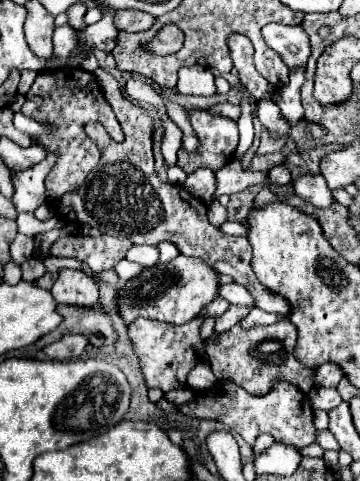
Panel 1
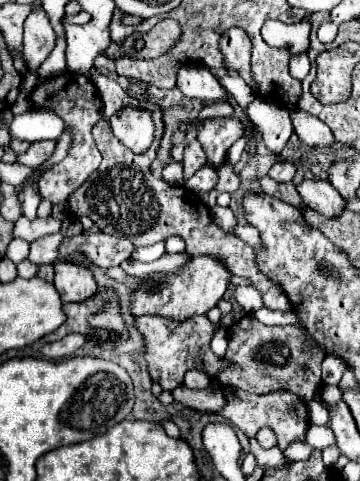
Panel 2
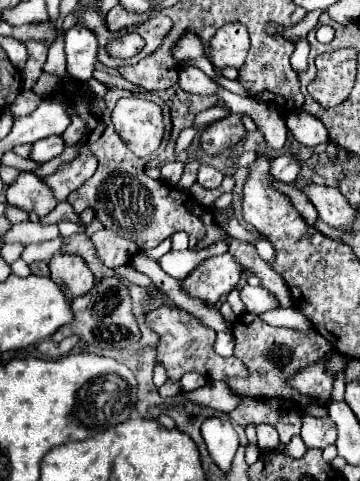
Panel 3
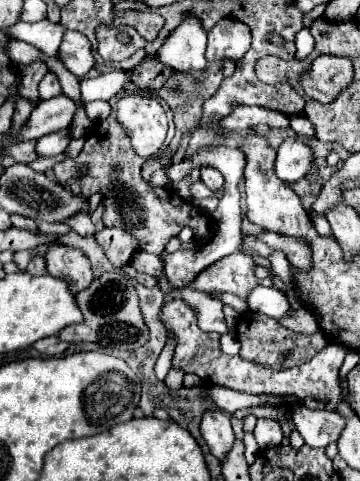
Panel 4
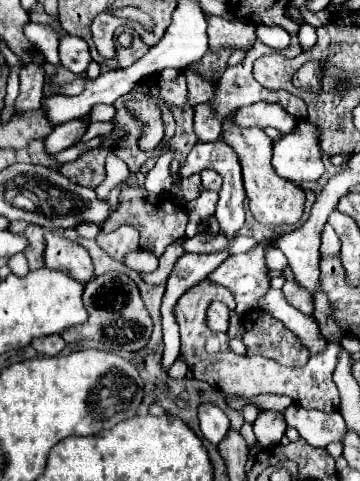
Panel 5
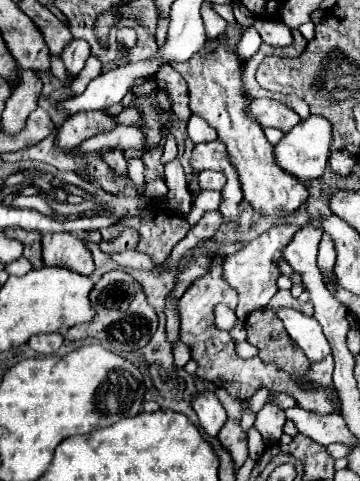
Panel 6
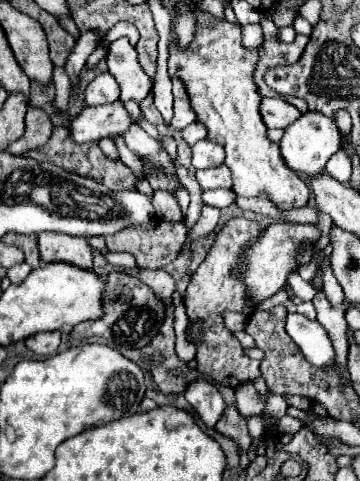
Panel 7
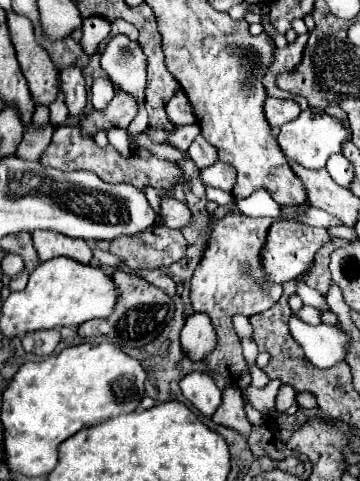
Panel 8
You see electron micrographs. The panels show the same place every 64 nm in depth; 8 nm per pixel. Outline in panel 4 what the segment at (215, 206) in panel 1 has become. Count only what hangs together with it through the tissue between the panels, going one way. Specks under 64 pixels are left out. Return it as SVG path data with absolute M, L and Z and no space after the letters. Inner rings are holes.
M264 232L258 238L264 240L268 246L284 252L296 272L310 272L312 270L312 248L306 238L296 238L296 236L276 234L276 232Z

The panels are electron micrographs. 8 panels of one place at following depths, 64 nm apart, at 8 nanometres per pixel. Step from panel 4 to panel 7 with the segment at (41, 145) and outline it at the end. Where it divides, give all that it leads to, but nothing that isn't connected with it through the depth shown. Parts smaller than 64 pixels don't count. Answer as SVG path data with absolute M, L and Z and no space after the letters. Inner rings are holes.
M122 100L104 106L84 108L78 118L72 120L72 136L76 142L96 142L104 136L124 134L132 124L130 112L124 108Z

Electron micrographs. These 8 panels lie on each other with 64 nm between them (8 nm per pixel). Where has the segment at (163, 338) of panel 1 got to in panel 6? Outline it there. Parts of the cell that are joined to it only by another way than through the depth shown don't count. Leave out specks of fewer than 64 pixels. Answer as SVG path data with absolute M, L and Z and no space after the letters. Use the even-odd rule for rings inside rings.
M222 252L214 254L210 270L204 276L200 276L198 280L194 280L180 298L180 338L184 344L188 344L192 348L192 358L198 362L196 376L210 380L212 384L216 384L220 388L226 388L238 400L252 396L254 390L264 384L272 390L292 394L304 410L310 410L310 412L316 412L322 416L332 414L334 408L330 404L330 398L324 392L304 392L290 380L288 374L280 372L274 364L266 366L260 358L250 358L250 360L240 358L236 354L236 344L234 344L232 336L214 324L214 308L218 304L226 304L232 310L238 304L238 292L234 288L230 288L222 276L224 260L226 260L226 254L222 254ZM332 354L322 360L322 364L312 364L308 376L320 384L320 386L330 386L332 384L332 370L334 370L334 359Z

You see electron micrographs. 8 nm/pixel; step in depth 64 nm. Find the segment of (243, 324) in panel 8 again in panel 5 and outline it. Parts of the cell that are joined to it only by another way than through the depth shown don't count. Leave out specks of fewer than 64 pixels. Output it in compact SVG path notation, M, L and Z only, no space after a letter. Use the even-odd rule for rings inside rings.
M214 302L208 306L208 326L214 332L226 332L230 324L230 310L222 302Z

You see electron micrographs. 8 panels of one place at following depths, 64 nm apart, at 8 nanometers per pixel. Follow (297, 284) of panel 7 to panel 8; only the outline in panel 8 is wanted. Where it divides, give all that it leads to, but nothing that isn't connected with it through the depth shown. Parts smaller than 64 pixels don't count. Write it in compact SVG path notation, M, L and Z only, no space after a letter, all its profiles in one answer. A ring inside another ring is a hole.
M298 284L298 292L296 292L296 294L302 298L302 302L304 302L304 304L314 306L314 308L318 308L320 312L330 312L330 306L328 306L326 298L324 298L322 294L314 292L314 288L304 286L304 284Z

